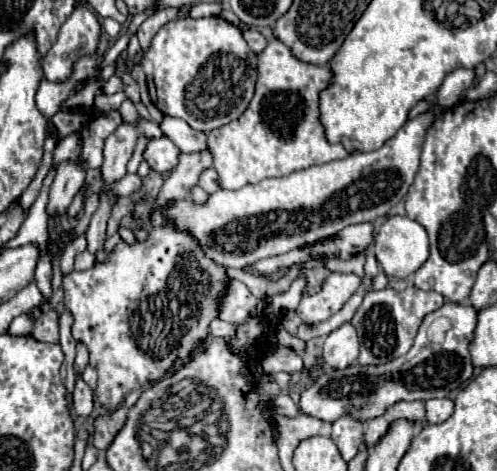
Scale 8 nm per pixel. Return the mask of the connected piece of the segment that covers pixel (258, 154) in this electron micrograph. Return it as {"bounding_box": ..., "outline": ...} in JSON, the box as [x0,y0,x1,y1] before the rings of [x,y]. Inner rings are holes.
{"bounding_box":[208,39,348,189],"outline":[[[268,39],[268,45],[258,53],[258,79],[256,91],[248,109],[226,127],[218,127],[208,133],[208,147],[214,155],[214,169],[220,175],[220,187],[240,189],[248,183],[258,183],[266,177],[284,177],[294,171],[308,169],[312,165],[324,165],[334,159],[346,159],[348,153],[342,145],[330,145],[324,137],[324,127],[318,119],[318,99],[320,91],[330,83],[330,69],[302,63],[292,55],[292,51],[278,39]]]}

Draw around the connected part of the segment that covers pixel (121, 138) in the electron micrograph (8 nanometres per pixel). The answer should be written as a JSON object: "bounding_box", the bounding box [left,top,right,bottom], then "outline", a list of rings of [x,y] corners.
{"bounding_box":[102,117,162,185],"outline":[[[138,117],[136,123],[120,123],[116,127],[116,131],[106,139],[102,177],[108,185],[116,183],[118,179],[122,179],[126,175],[126,163],[132,157],[140,135],[160,137],[162,131],[160,131],[158,123]]]}

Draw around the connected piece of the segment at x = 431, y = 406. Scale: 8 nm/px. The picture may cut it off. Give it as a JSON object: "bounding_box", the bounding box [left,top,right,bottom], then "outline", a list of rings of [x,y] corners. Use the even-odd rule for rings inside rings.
{"bounding_box":[424,397,454,423],"outline":[[[446,397],[444,399],[428,399],[424,405],[426,405],[426,421],[428,423],[442,423],[454,411],[452,399],[446,399]]]}

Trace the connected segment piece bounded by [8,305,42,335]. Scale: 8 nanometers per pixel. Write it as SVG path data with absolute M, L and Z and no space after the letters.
M36 305L28 313L22 313L22 315L14 317L12 323L10 323L8 333L12 333L12 335L30 335L30 331L34 329L34 319L38 319L40 313L42 313L40 305Z

